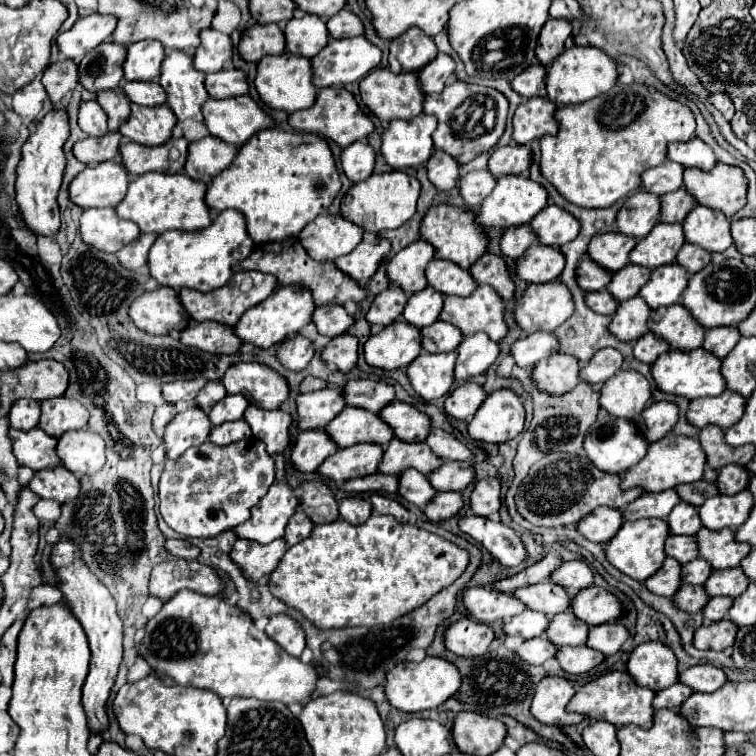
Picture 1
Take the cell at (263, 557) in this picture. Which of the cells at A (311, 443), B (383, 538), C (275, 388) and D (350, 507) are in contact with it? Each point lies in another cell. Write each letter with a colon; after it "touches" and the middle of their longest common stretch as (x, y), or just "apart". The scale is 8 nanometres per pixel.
A: apart
B: touches (277, 563)
C: apart
D: apart

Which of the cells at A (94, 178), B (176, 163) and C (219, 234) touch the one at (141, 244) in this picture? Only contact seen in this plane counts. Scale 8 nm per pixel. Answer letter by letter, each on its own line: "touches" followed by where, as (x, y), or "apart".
A: apart
B: apart
C: touches (148, 251)

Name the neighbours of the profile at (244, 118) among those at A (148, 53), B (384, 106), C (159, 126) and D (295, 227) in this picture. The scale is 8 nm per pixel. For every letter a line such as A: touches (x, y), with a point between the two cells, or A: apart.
A: apart
B: apart
C: apart
D: touches (252, 135)

